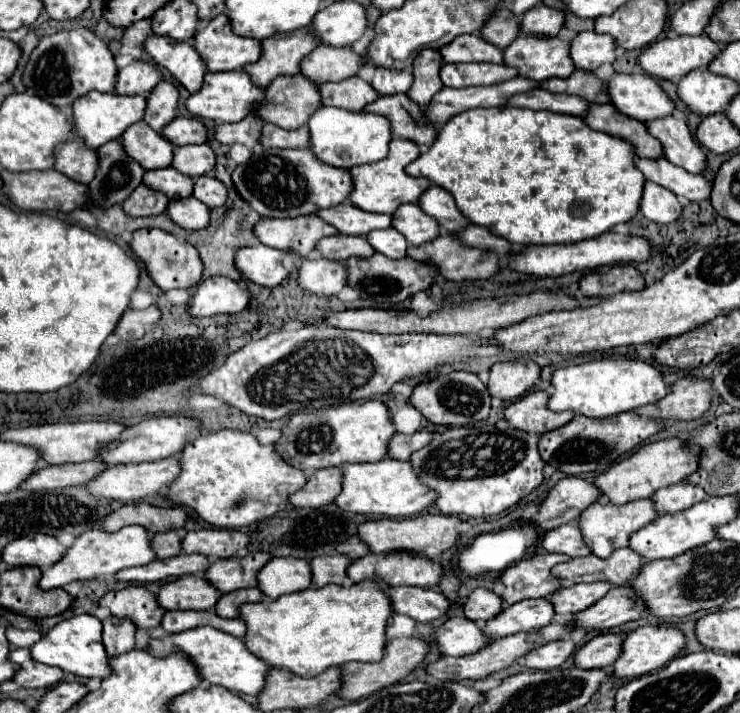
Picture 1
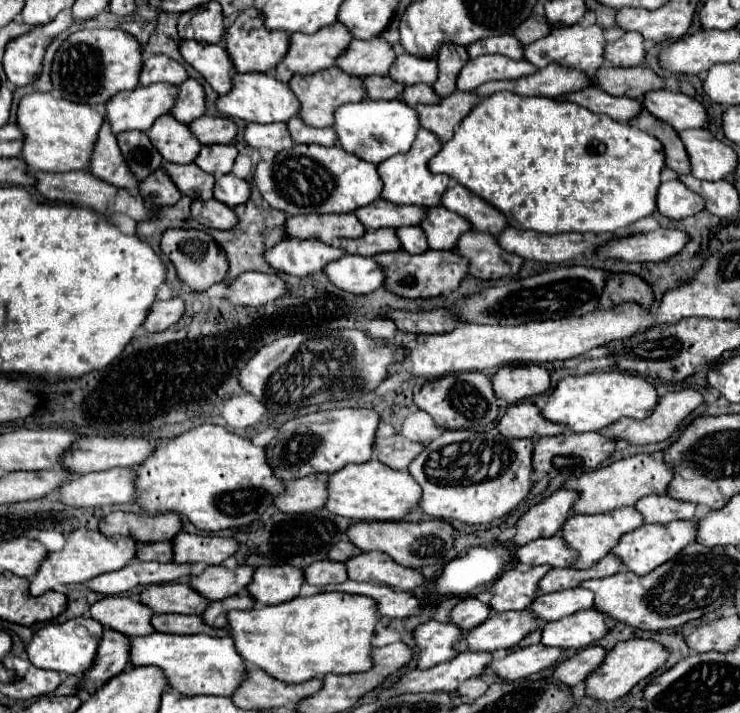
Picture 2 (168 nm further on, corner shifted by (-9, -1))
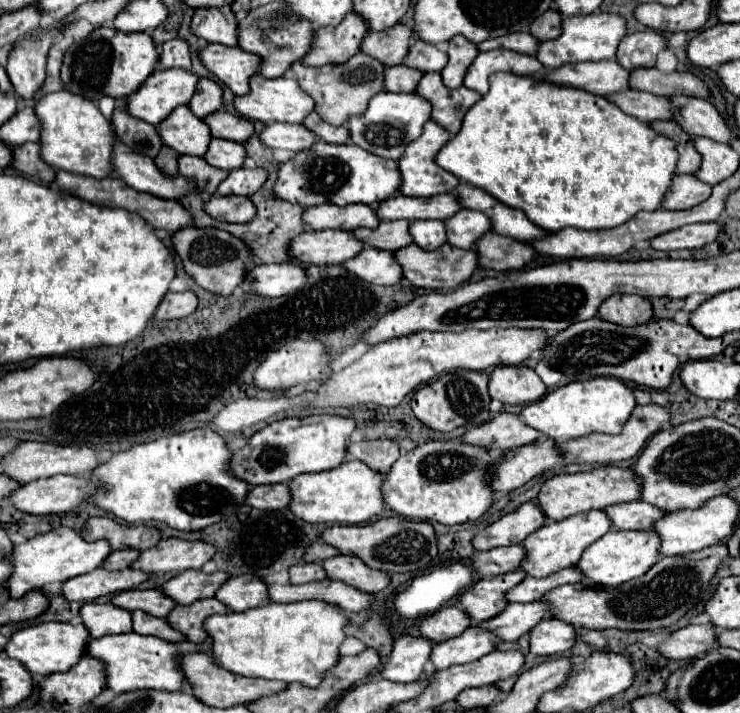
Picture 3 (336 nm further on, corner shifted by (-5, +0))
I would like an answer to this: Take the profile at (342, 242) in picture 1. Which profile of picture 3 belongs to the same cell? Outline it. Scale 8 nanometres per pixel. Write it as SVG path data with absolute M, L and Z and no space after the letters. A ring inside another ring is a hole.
M381 222L375 230L367 230L367 228L359 228L355 232L355 236L359 236L359 240L367 246L375 246L375 248L383 248L383 250L399 250L407 244L413 242L411 234L409 234L409 222Z

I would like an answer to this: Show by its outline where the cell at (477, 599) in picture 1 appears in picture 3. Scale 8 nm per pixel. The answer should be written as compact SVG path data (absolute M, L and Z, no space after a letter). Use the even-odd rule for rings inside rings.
M447 606L437 610L431 616L425 616L419 624L421 638L427 638L433 644L439 644L447 638L463 634L471 626L471 620L467 614L457 606Z

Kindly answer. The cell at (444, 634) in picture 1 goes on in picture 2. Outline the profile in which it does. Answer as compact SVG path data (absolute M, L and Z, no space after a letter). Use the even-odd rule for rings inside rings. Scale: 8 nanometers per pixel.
M427 621L415 629L415 643L419 645L419 657L417 667L429 669L437 663L449 661L453 655L459 655L455 651L455 643L463 639L467 631L455 627L455 623L439 623L439 621Z

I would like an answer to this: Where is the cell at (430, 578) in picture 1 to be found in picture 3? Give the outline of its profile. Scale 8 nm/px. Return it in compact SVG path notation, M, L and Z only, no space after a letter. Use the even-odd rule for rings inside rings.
M339 554L335 558L327 558L321 566L323 566L323 570L327 570L329 580L347 582L349 586L355 586L357 590L363 590L367 594L381 592L389 584L387 572L373 570L367 564L359 562L359 558L355 558L355 556Z

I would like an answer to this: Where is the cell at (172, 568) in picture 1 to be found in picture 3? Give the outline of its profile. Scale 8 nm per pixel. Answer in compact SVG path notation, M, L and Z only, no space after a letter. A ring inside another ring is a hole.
M97 568L93 572L75 576L61 586L61 596L67 598L69 602L91 602L103 594L117 594L123 590L133 590L137 588L143 580L147 580L149 574L139 572L139 570L119 570L119 572L109 572L105 568Z

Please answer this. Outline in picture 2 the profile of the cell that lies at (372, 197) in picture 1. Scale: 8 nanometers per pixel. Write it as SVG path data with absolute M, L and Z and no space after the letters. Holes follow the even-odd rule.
M419 129L415 143L409 153L395 155L383 163L377 165L379 177L383 179L383 193L381 199L395 203L395 205L415 205L415 207L435 207L441 201L443 191L449 187L449 177L447 175L433 175L427 169L427 161L441 149L439 139L427 131Z

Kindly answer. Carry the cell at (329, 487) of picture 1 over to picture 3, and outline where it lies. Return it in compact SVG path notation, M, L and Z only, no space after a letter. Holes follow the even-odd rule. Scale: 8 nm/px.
M287 484L271 486L251 486L245 498L245 504L257 510L283 510L291 500Z

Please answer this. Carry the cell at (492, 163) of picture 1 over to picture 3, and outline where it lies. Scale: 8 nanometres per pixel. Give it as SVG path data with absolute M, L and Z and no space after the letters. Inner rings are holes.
M507 72L493 74L493 78L489 78L489 82L491 82L489 92L465 114L461 130L439 150L437 164L441 168L449 170L451 174L455 174L457 178L461 178L465 182L489 192L503 204L507 204L511 208L521 208L531 222L535 222L539 228L549 232L557 232L567 227L581 230L612 229L631 220L641 210L651 212L661 206L665 194L671 190L671 180L673 180L675 164L677 164L677 150L675 150L673 140L669 140L663 134L655 134L655 130L651 130L649 124L643 124L635 116L625 114L623 110L619 110L619 106L615 106L613 102L607 102L605 96L587 94L585 90L567 90L567 86L547 86L547 82L535 82L533 76L517 76L517 74L507 74Z

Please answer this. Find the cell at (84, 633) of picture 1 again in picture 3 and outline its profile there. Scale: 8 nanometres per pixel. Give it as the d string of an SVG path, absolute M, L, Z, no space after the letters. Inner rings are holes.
M45 622L45 624L25 626L13 632L3 652L9 658L19 660L31 674L47 676L53 672L67 672L71 666L75 666L83 656L87 642L89 642L89 632L83 624L73 626L69 622Z

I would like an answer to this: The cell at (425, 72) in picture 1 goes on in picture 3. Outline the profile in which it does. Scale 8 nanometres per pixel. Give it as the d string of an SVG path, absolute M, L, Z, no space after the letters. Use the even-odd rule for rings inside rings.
M455 36L449 40L447 54L449 54L449 62L441 70L443 82L447 88L459 88L463 84L463 78L465 78L471 62L479 54L479 50L473 42L467 42L467 38Z

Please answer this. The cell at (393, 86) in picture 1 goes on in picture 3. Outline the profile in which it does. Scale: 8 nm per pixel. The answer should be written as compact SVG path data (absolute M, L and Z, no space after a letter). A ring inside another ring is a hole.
M417 38L411 44L405 64L411 68L417 68L421 72L441 72L443 66L447 64L447 54L443 50L439 50L437 46L431 46L429 42L423 42Z

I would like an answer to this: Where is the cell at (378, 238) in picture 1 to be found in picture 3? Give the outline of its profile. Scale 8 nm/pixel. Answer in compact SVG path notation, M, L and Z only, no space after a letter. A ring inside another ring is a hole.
M415 220L415 222L411 222L409 230L411 230L411 236L413 236L415 244L425 248L425 250L437 250L439 246L443 246L447 242L443 222Z

